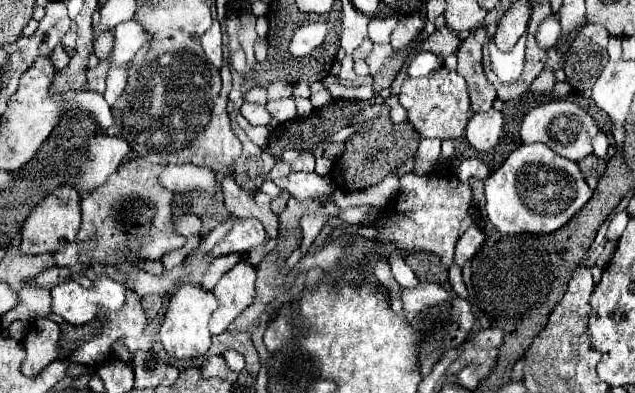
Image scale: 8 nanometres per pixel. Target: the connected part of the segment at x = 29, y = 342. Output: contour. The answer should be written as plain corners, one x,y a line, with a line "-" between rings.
37,318
27,326
27,334
23,338
23,348
27,352
21,372
25,376
37,376
47,364
59,358
59,340
61,328
49,318

